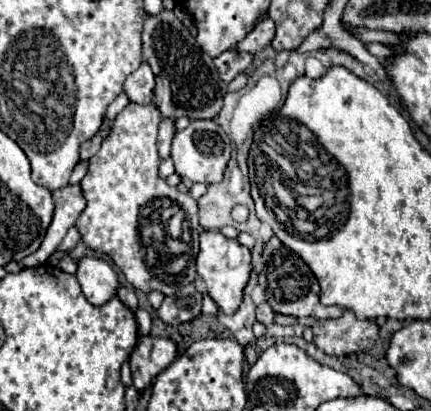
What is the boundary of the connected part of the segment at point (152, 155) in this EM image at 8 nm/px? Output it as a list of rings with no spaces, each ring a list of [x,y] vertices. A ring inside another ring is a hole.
[[[129,103],[115,119],[109,135],[103,139],[99,151],[89,159],[87,175],[81,181],[81,193],[85,197],[85,209],[75,221],[77,231],[81,233],[81,239],[85,247],[91,251],[109,257],[121,273],[127,277],[127,281],[141,289],[143,293],[149,293],[153,289],[161,291],[163,295],[177,293],[183,285],[189,285],[197,273],[195,273],[195,257],[199,251],[199,205],[189,193],[181,193],[167,185],[163,177],[159,177],[159,151],[157,151],[157,129],[159,129],[161,113],[159,109],[149,105],[137,105]],[[153,205],[155,207],[181,207],[185,211],[185,223],[189,223],[189,249],[183,249],[183,255],[175,255],[171,261],[159,265],[159,273],[155,275],[155,267],[149,267],[147,263],[147,251],[139,237],[139,217],[143,215],[143,209]]]

